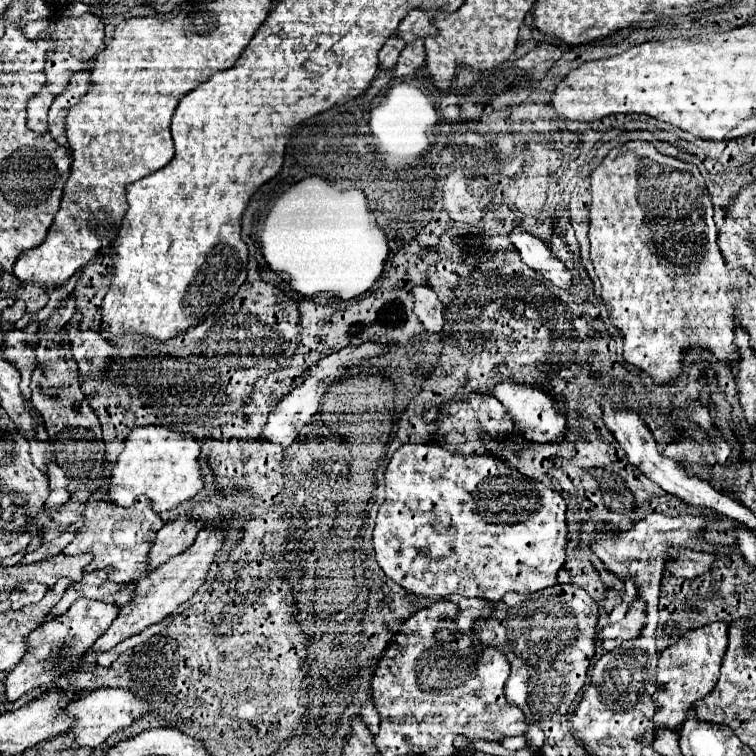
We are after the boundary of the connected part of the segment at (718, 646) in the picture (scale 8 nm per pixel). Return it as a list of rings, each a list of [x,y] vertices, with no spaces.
[[[717,620],[707,626],[685,632],[675,644],[661,652],[657,666],[657,690],[653,698],[655,726],[665,724],[667,728],[677,730],[677,726],[685,718],[687,706],[693,706],[697,698],[709,694],[715,688],[725,648],[727,648],[727,624],[723,620]]]

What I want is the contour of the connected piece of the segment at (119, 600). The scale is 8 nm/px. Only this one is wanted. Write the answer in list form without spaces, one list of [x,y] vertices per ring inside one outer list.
[[[103,570],[87,572],[81,582],[73,582],[71,588],[67,588],[65,596],[63,596],[61,602],[51,610],[49,618],[55,618],[55,616],[67,612],[69,606],[71,606],[79,596],[87,596],[87,598],[95,598],[95,600],[105,600],[105,602],[115,602],[115,604],[123,606],[123,604],[127,604],[127,600],[131,600],[131,596],[133,596],[133,582],[131,582],[131,584],[117,584],[117,582],[107,580],[107,574],[105,574]]]

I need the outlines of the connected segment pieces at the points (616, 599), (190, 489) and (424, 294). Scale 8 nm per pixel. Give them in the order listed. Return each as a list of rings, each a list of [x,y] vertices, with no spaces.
[[[605,588],[605,594],[603,596],[605,596],[603,598],[603,610],[605,610],[605,614],[611,614],[611,610],[621,602],[623,592],[619,592],[615,588]]]
[[[141,426],[133,428],[125,440],[125,448],[113,464],[111,486],[103,500],[117,506],[131,506],[137,496],[147,496],[157,514],[163,514],[183,500],[193,498],[201,488],[199,470],[199,442],[189,434],[177,434],[163,426]]]
[[[417,284],[411,288],[415,298],[415,314],[419,322],[431,330],[441,332],[443,330],[443,304],[439,302],[435,290],[427,284]]]

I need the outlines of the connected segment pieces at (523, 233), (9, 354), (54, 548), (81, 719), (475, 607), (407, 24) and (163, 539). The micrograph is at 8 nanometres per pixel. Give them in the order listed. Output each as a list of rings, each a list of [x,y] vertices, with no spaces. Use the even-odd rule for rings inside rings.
[[[515,226],[509,232],[509,242],[519,250],[523,262],[533,268],[539,270],[545,278],[549,278],[553,284],[567,288],[571,284],[571,274],[565,270],[565,266],[551,254],[549,246],[545,242],[541,242],[537,236],[529,234],[527,230],[523,230],[521,226]]]
[[[7,346],[5,358],[9,362],[15,362],[15,366],[21,370],[21,392],[25,396],[25,402],[31,406],[31,372],[35,368],[35,346]]]
[[[61,534],[59,538],[43,544],[41,548],[37,548],[37,550],[33,550],[33,552],[27,552],[27,554],[23,556],[21,564],[33,564],[33,562],[39,562],[39,560],[49,560],[51,556],[59,554],[71,540],[73,540],[73,534]]]
[[[101,688],[101,690],[93,690],[93,692],[89,692],[89,694],[73,700],[73,702],[69,702],[63,712],[69,714],[69,718],[73,720],[71,728],[65,734],[71,734],[73,736],[73,742],[77,746],[95,748],[109,734],[127,728],[133,720],[137,720],[139,716],[143,716],[147,712],[147,704],[143,700],[135,698],[135,694],[129,692],[129,690],[121,690],[121,688]]]
[[[458,594],[445,597],[458,606],[456,624],[464,634],[472,635],[472,626],[477,618],[486,618],[491,614],[491,604],[479,598],[467,598]]]
[[[415,8],[415,10],[411,10],[411,14],[407,14],[407,16],[401,20],[397,32],[399,32],[399,36],[403,36],[407,42],[411,42],[411,40],[415,40],[415,38],[433,36],[433,34],[437,32],[437,28],[435,28],[433,20],[429,18],[429,14],[427,14],[425,10]]]
[[[177,516],[175,520],[167,522],[157,532],[157,538],[155,538],[155,542],[153,542],[151,550],[149,550],[147,566],[149,568],[157,568],[163,562],[167,562],[169,558],[185,552],[193,544],[193,540],[195,540],[195,536],[197,536],[197,532],[201,528],[203,526],[197,524],[189,516]]]

